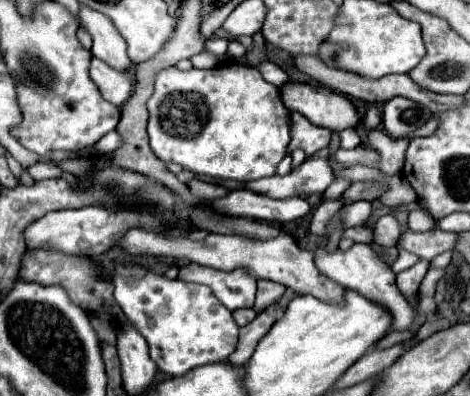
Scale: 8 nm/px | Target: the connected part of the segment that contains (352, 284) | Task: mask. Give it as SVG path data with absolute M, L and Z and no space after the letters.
M357 243L357 245L353 245L353 247L345 249L345 251L337 249L333 253L329 253L323 245L319 245L313 253L315 253L315 265L317 265L317 269L323 275L327 275L329 279L333 279L335 283L339 283L343 287L359 291L363 297L367 297L371 301L377 301L377 303L385 305L391 311L393 319L395 319L395 323L393 323L395 329L411 329L413 327L413 315L415 313L413 313L411 305L407 303L407 299L397 289L397 285L395 285L395 273L391 271L391 267L385 261L381 261L377 257L375 251L371 251L369 245Z

